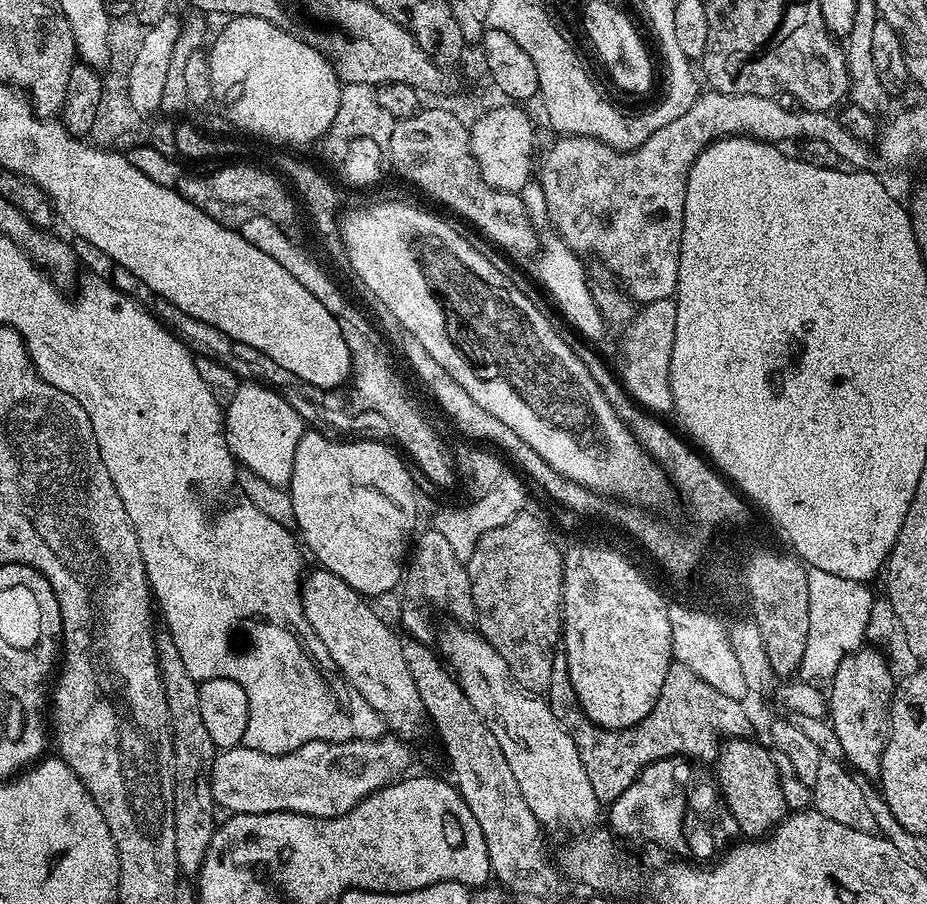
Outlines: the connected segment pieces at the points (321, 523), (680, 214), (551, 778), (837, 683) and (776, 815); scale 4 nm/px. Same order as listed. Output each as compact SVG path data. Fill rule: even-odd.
M308 430L298 442L290 481L295 531L303 547L316 555L315 563L319 567L338 574L342 582L358 590L365 598L384 596L399 582L400 576L402 580L401 569L405 567L406 553L417 531L416 484L408 473L409 465L403 459L400 461L386 445L376 440L356 440L353 444L343 444L342 440L324 435L319 430Z
M711 90L697 95L696 101L690 106L690 110L686 110L686 114L682 114L682 118L674 118L674 122L668 122L666 126L662 126L658 130L654 130L654 134L650 134L650 138L646 138L646 142L642 142L637 148L631 150L617 150L608 144L602 143L593 137L588 136L572 136L561 135L557 144L552 144L548 148L548 153L544 156L544 161L538 164L538 187L544 196L544 211L547 219L552 219L551 227L566 242L566 246L573 253L581 252L584 256L593 256L606 271L612 276L620 279L619 287L623 289L627 295L631 297L637 305L643 306L650 302L658 302L659 300L670 300L676 295L676 283L678 282L678 262L680 261L680 247L682 246L682 226L684 225L684 203L686 202L686 182L688 175L692 169L692 164L698 158L698 154L707 144L712 144L716 140L722 140L726 136L751 136L753 140L763 140L766 144L783 145L783 140L796 140L795 142L803 142L806 140L817 140L818 142L827 142L834 149L834 154L840 156L841 161L849 169L852 170L872 170L875 169L876 152L865 141L854 138L854 134L850 134L850 130L846 130L846 126L842 126L839 119L832 112L810 112L807 110L795 110L791 112L788 108L783 108L779 103L779 99L771 96L755 96L754 94L722 94Z
M460 622L449 623L449 628L439 629L439 655L447 665L460 688L470 698L470 706L478 710L478 714L486 722L490 734L498 738L498 746L502 746L502 754L506 754L506 762L510 762L510 770L522 789L522 798L526 798L526 806L534 814L534 818L545 829L558 828L568 824L574 828L588 830L593 827L596 815L602 812L600 800L590 787L590 778L586 778L586 769L582 767L582 758L578 758L578 746L574 746L574 738L570 738L568 731L554 718L547 699L527 692L510 674L510 666L506 666L502 654L486 642L479 631L467 632L465 625Z
M864 646L848 653L831 676L829 684L832 685L826 688L826 716L838 736L843 763L861 777L879 777L882 754L888 745L888 712L892 708L894 676L892 680L880 652Z
M752 738L729 739L721 743L714 761L714 783L722 797L723 807L728 807L729 814L736 819L737 826L748 838L763 837L790 812L786 798L782 798L782 786L774 770L772 752L754 741Z

